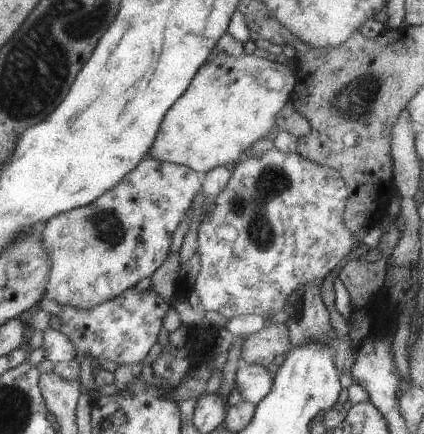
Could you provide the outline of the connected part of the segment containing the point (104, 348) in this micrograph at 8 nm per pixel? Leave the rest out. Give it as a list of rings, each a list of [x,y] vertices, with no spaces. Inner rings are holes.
[[[134,287],[126,288],[118,296],[90,310],[78,310],[68,304],[62,305],[57,315],[60,317],[59,332],[72,342],[74,359],[82,361],[84,357],[91,357],[91,360],[96,358],[97,362],[112,360],[117,367],[145,361],[151,348],[158,342],[163,318],[171,304],[166,302],[164,296],[156,294],[150,288],[138,292]]]

